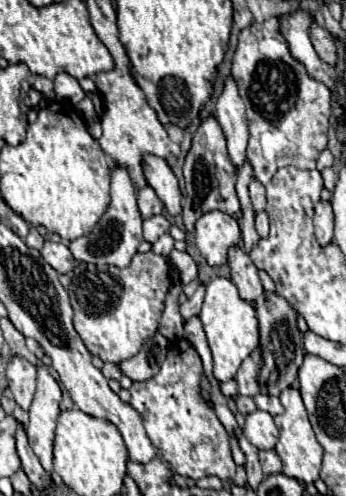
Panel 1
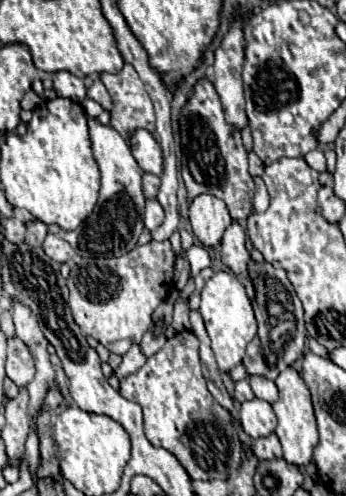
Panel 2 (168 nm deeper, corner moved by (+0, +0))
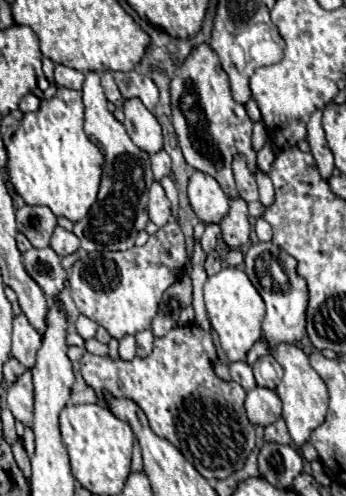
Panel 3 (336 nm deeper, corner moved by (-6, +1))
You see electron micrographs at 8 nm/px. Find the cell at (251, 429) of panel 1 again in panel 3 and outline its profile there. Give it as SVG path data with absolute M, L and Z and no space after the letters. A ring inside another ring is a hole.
M256 387L248 391L246 395L246 413L252 425L270 425L280 419L280 399L276 397L276 391Z

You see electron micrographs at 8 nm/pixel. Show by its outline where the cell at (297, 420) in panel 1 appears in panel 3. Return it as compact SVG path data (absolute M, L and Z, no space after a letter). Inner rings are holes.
M280 345L276 351L276 361L284 369L284 377L280 385L276 387L278 397L282 399L282 419L288 425L288 433L292 437L292 447L300 449L306 441L310 441L310 435L314 429L318 429L324 423L326 409L328 409L328 389L320 375L310 367L308 355L296 347L296 345Z

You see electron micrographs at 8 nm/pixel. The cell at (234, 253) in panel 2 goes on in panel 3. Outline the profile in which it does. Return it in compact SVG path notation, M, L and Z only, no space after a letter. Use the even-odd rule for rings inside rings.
M232 199L228 217L220 223L222 239L230 249L240 249L250 243L250 223L244 199Z

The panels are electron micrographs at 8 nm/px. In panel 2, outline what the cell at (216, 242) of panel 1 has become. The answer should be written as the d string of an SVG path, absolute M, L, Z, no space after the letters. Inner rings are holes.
M200 194L190 202L190 224L194 236L204 246L218 246L224 230L230 226L232 218L228 214L226 204L212 194Z

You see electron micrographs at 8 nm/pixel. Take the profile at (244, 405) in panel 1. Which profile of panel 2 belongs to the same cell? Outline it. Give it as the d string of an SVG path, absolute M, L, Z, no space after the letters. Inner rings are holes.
M238 380L238 382L236 382L236 392L234 392L234 398L236 398L238 402L246 402L246 400L252 400L252 398L254 398L254 392L250 390L248 380Z

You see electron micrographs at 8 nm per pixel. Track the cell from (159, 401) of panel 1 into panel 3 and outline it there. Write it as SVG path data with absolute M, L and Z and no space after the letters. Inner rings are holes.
M184 325L184 327L172 329L172 333L160 339L154 339L154 351L144 359L134 357L132 361L122 361L122 359L112 361L110 357L86 353L80 361L80 367L82 367L84 381L92 389L108 391L114 397L128 397L136 401L146 413L150 429L158 437L176 445L180 453L196 467L196 471L202 477L226 479L244 467L250 451L254 449L254 425L248 421L246 409L244 409L246 391L234 381L226 383L216 377L212 369L214 357L216 357L216 349L212 343L212 335L200 329L198 325L192 325L192 327Z

